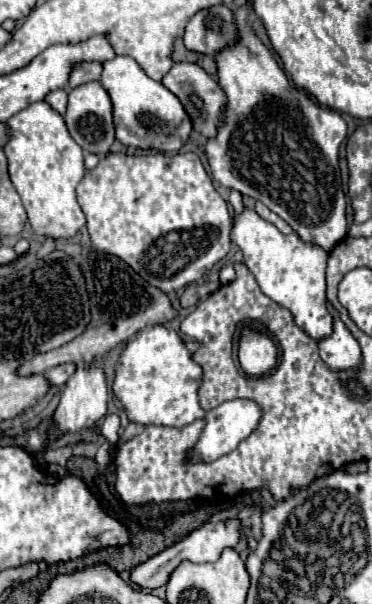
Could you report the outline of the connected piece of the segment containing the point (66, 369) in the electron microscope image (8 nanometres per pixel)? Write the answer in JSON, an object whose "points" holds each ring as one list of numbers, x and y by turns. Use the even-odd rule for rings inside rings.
{"points":[[60,364,60,366,52,368,52,370,48,370,48,372,46,372,46,378,50,380,52,386,62,386,62,384,66,384,68,378,76,372,76,368,78,368,76,364]]}

